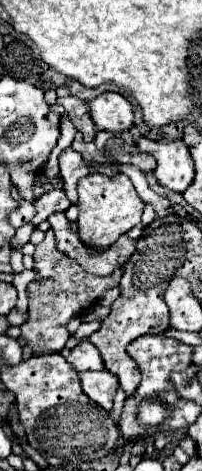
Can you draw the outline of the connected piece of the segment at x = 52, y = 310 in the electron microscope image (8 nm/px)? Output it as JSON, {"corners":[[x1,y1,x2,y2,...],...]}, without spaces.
{"corners":[[52,229,46,231,44,241,36,247,34,271,40,273,42,279,28,283,28,299,30,299,28,321,20,325,22,337,32,347,34,355,62,351,64,343,70,337,70,331,66,327,68,321,74,315,82,315,84,311,88,311,108,289,118,287,120,277,122,277,122,267,116,267,110,275,104,275,104,277,86,273,74,259,70,259,68,255,56,249,56,239,54,239]]}

